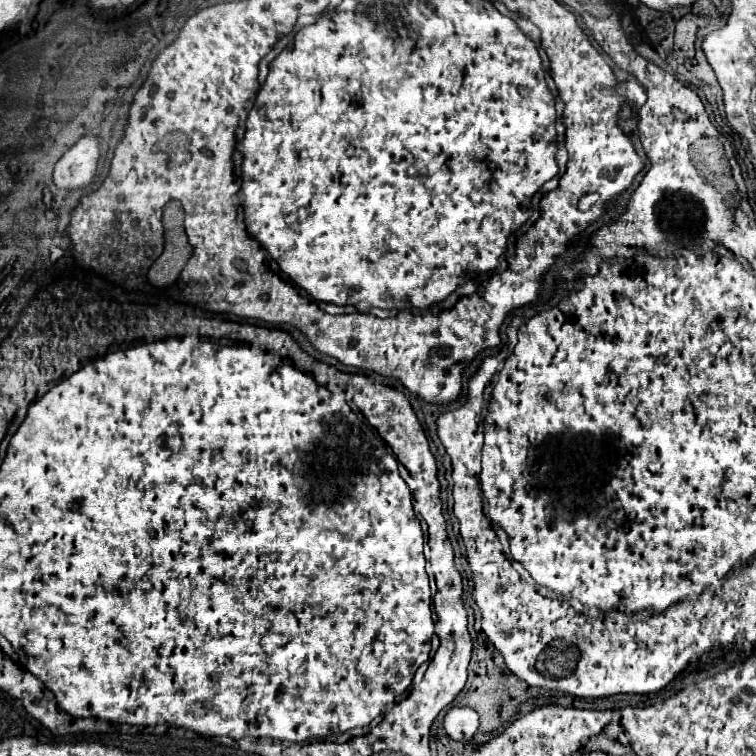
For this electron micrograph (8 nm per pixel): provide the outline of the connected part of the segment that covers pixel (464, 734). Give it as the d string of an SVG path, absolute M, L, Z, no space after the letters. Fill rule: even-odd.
M451 707L451 711L443 719L443 727L453 741L469 743L479 726L479 716L467 707Z

